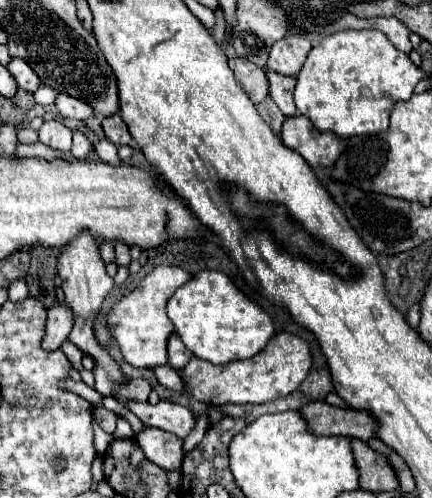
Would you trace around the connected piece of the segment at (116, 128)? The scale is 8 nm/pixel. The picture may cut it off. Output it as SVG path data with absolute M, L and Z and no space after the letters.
M112 114L110 118L104 118L102 120L102 130L106 134L106 138L110 142L114 142L116 146L124 146L124 144L130 144L130 132L124 124L124 120L120 118L120 114Z

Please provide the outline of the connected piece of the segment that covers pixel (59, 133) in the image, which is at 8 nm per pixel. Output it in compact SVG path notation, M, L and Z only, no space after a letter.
M58 120L44 122L40 128L40 142L46 146L60 150L60 152L70 152L72 148L72 132Z

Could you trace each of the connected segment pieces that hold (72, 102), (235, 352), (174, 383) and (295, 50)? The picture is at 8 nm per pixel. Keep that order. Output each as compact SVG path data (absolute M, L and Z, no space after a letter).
M60 94L58 100L56 100L56 106L58 106L58 112L60 116L64 118L76 118L76 120L86 120L90 116L94 116L94 108L74 96L68 96L68 94Z
M202 270L190 282L180 286L166 306L168 318L174 322L176 334L186 348L212 364L228 364L232 360L252 358L262 352L274 334L274 322L252 298L218 270Z
M156 366L154 368L154 376L156 376L156 380L162 386L166 386L170 390L176 390L176 392L182 390L182 380L180 380L180 376L170 366Z
M284 36L282 40L272 44L266 68L284 76L296 76L310 48L312 48L312 42L306 36Z

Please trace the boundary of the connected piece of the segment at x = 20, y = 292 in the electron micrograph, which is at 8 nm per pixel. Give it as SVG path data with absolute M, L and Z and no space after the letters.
M12 282L8 288L8 300L10 302L22 302L24 298L28 298L26 282Z

